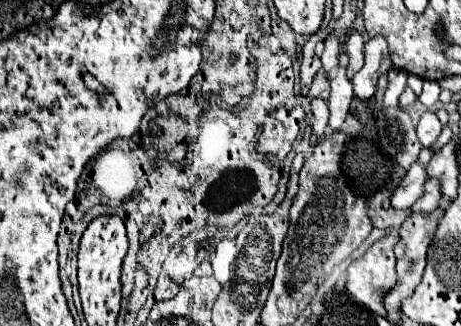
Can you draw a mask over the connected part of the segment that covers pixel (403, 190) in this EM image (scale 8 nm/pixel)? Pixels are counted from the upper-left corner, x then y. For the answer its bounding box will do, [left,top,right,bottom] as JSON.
[391,162,427,208]

